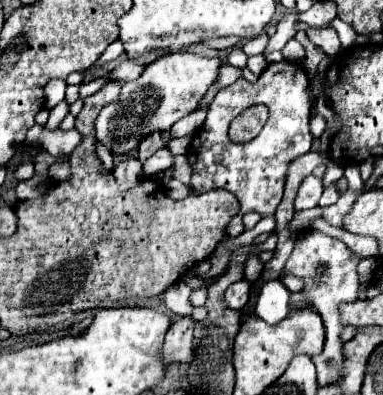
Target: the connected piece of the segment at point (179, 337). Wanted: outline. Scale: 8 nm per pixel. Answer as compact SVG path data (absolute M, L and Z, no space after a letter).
M190 315L186 317L178 317L174 321L174 325L168 329L166 333L166 341L164 341L164 361L166 363L190 363L194 349L192 349L192 333L196 327L196 319L192 319Z

